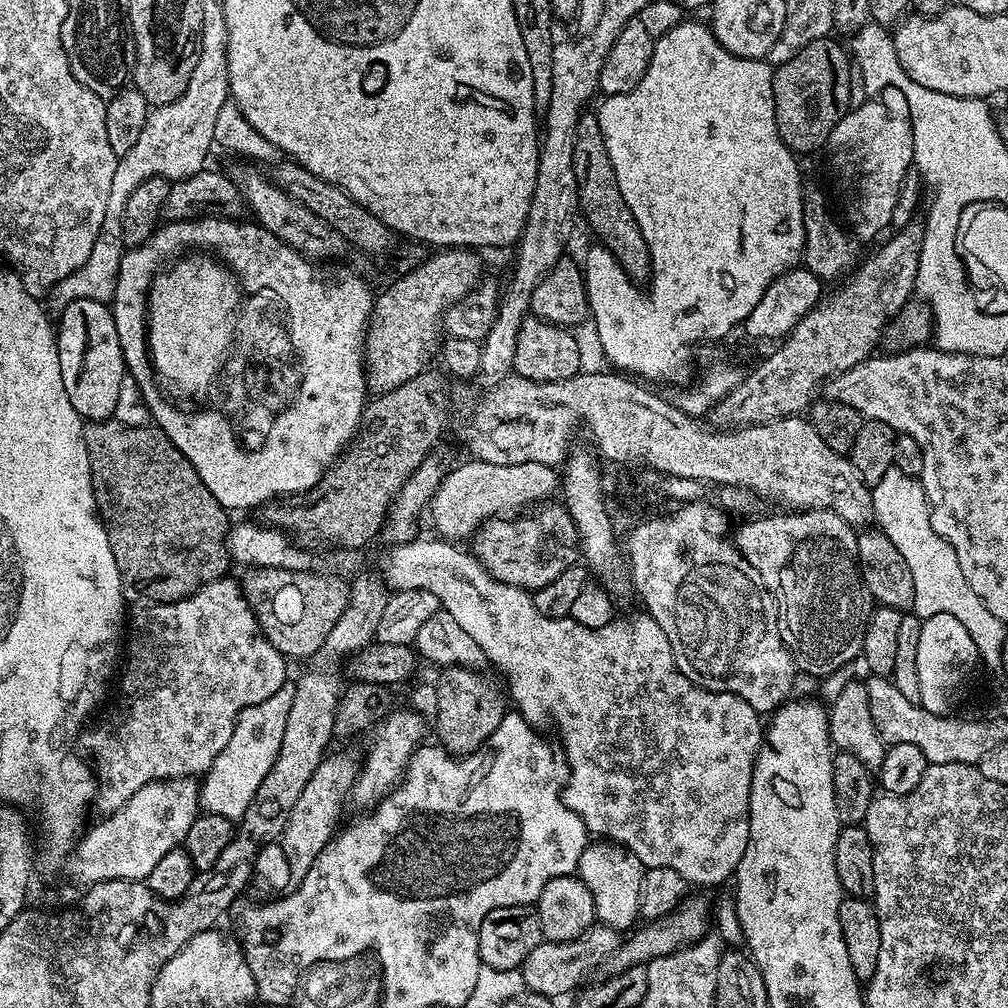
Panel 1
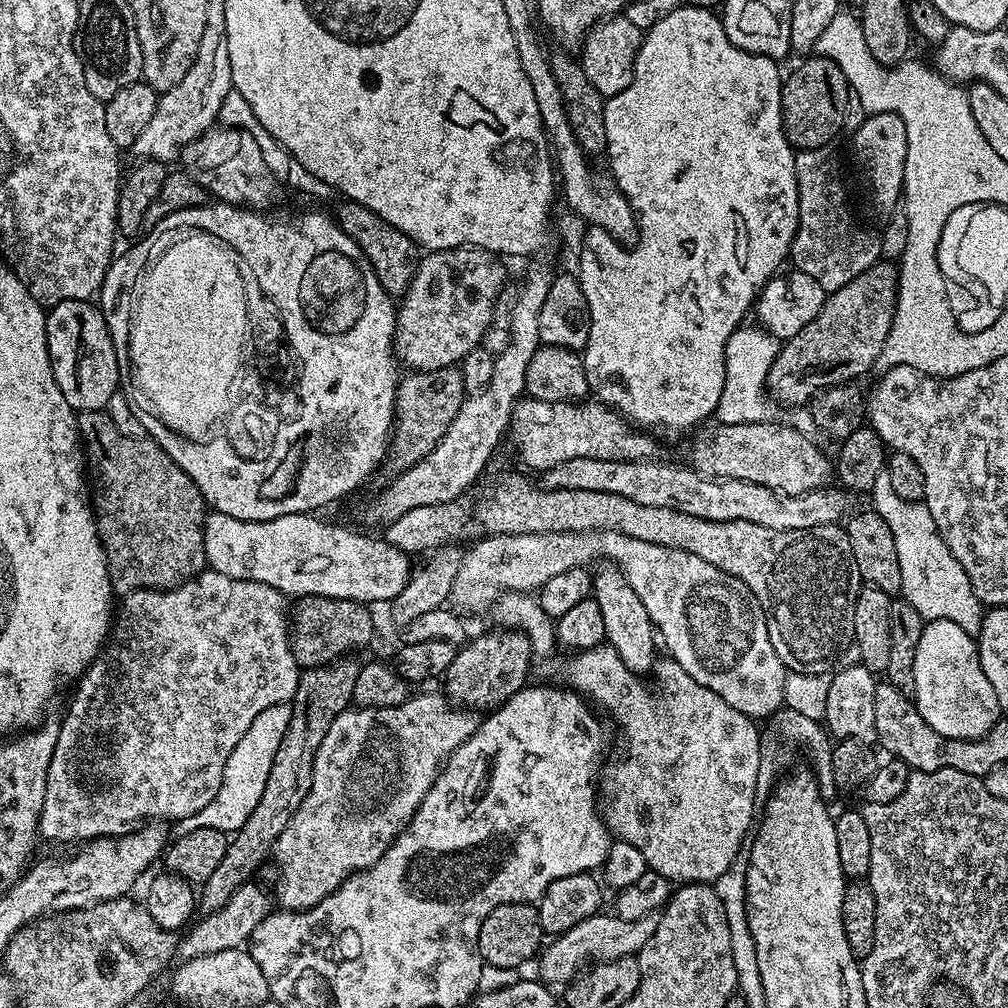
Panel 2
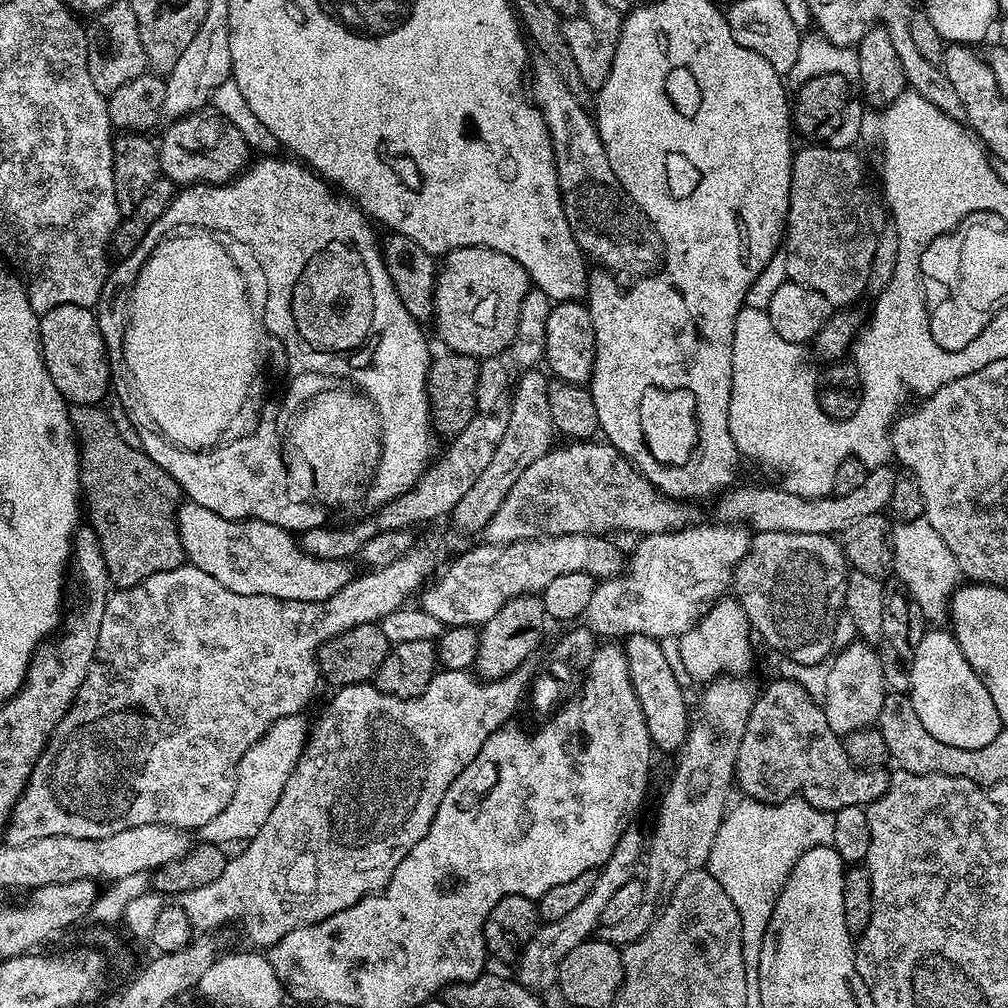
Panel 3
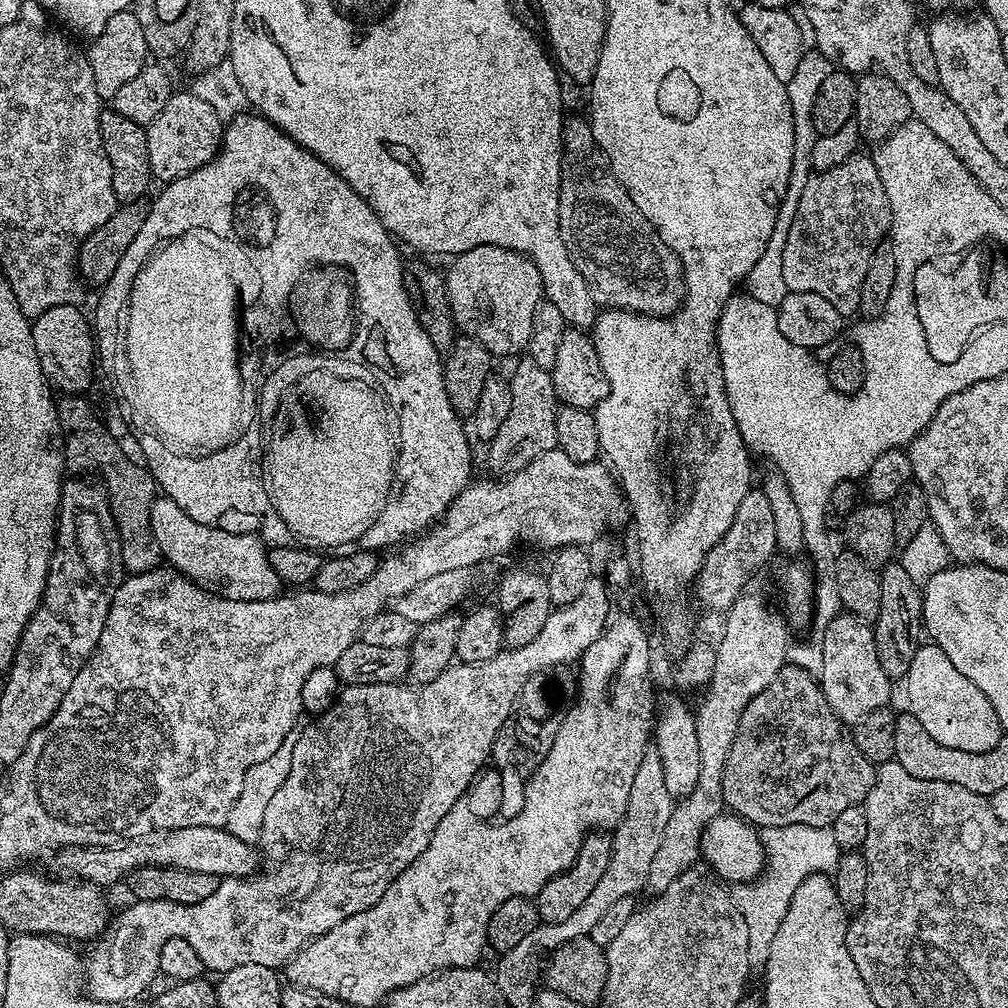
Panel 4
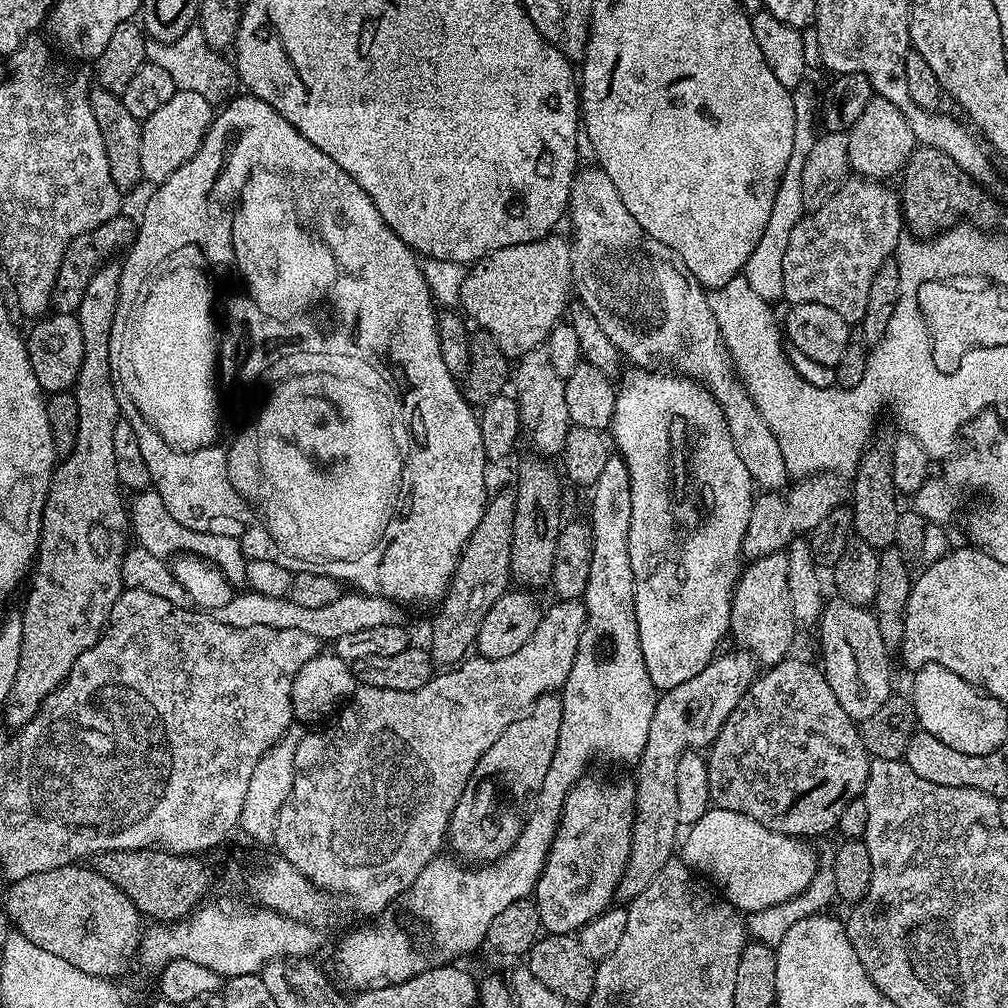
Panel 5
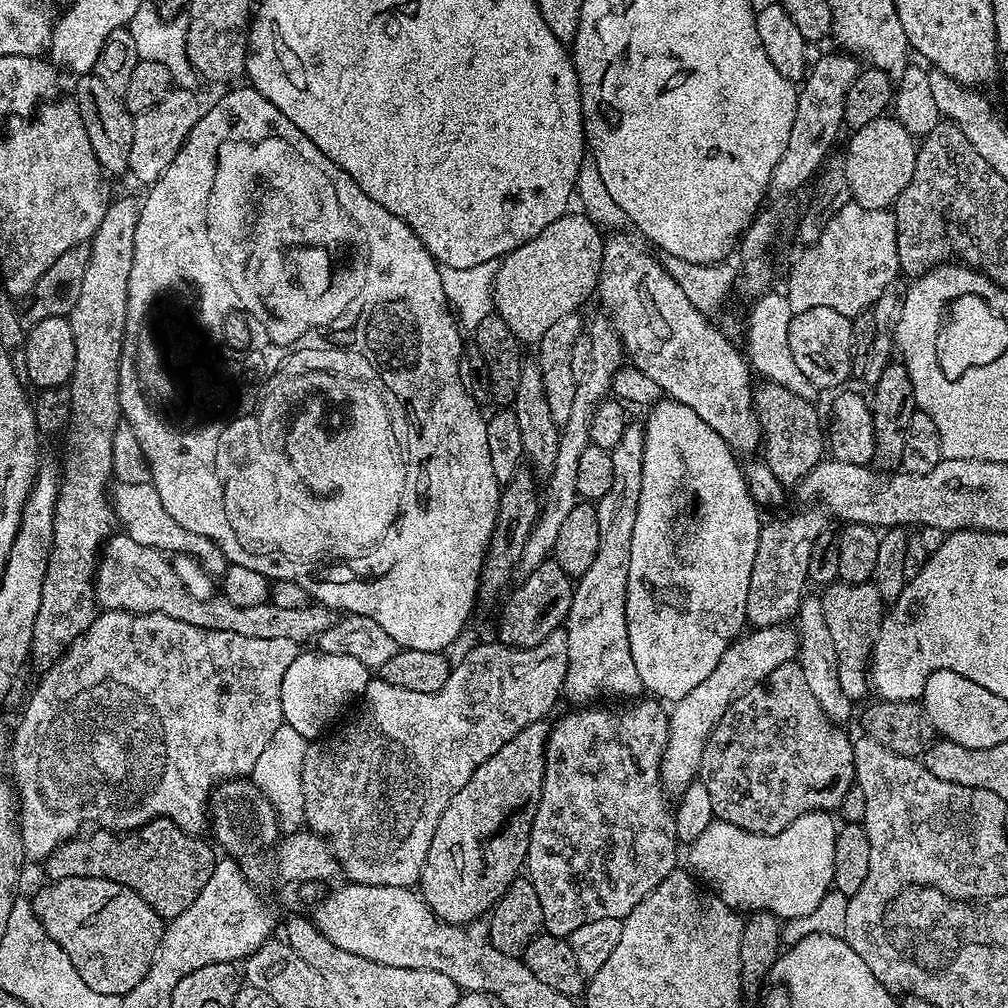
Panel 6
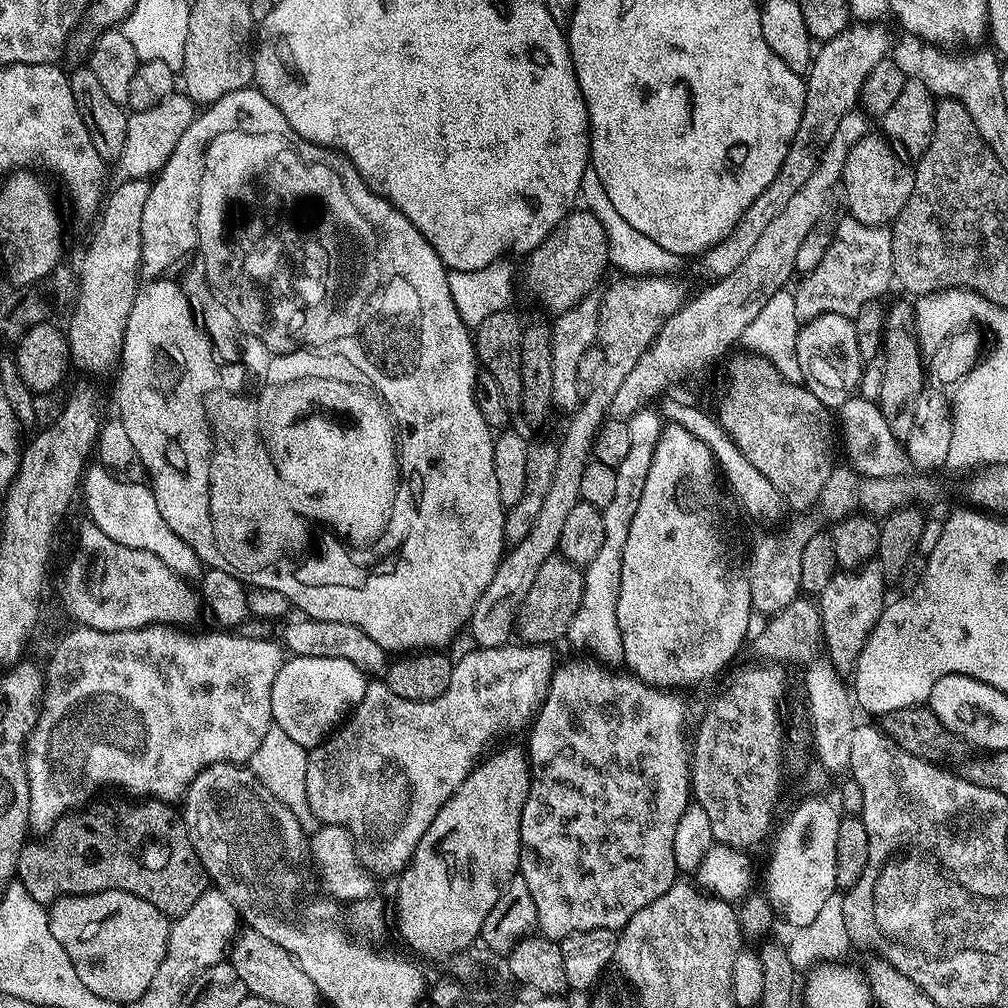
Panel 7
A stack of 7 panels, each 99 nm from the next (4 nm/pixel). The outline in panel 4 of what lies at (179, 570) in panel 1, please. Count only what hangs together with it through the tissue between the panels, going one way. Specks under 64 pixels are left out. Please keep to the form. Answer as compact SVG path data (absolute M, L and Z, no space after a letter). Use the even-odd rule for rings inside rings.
M64 394L56 400L58 426L64 439L65 469L72 474L95 474L103 484L118 526L125 569L132 574L159 569L162 564L160 547L150 530L150 510L158 495L156 480L143 463L127 455L109 434L107 423L92 413L88 398L84 394Z

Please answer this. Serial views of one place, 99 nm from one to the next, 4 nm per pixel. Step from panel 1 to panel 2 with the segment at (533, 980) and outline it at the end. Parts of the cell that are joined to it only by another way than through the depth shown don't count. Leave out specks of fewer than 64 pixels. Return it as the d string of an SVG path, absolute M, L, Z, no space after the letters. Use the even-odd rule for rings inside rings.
M597 914L578 922L570 930L566 930L561 936L555 937L539 953L540 960L539 979L549 986L567 985L577 974L589 967L593 962L613 960L623 956L636 956L646 942L650 942L654 930L658 930L659 915L643 916L642 918L618 918L615 914Z

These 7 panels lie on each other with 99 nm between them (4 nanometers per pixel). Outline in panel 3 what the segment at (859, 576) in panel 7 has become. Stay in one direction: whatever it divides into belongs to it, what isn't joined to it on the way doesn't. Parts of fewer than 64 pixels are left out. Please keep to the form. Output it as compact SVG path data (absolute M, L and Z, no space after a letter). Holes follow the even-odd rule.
M855 642L835 653L831 661L830 678L822 697L822 707L826 720L834 734L845 738L854 731L871 728L880 719L882 702L886 695L884 671L879 651L871 644Z

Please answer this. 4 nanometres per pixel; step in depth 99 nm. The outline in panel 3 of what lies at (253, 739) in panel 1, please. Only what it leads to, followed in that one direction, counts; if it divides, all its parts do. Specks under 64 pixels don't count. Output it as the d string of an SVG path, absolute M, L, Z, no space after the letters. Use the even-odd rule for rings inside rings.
M303 715L278 718L268 727L266 734L262 734L262 738L258 738L258 742L254 742L254 746L250 746L246 754L242 754L242 762L238 762L234 798L230 798L226 810L222 810L218 818L206 822L206 826L198 829L199 839L203 843L239 845L252 840L254 834L262 830L266 818L270 818L270 810L278 806L278 798L282 798L282 790L290 774L296 769L298 758L304 753L305 744L308 743L310 724L304 719Z

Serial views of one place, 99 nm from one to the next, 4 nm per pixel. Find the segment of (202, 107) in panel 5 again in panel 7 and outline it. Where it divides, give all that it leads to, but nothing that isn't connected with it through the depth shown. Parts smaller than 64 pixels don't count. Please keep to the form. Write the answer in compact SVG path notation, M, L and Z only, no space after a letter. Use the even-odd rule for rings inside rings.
M180 90L162 98L158 106L150 106L150 110L132 112L126 126L126 144L122 146L122 154L118 161L121 172L119 175L126 180L145 180L159 173L170 154L174 154L178 138L186 134L190 122L195 120L197 115L197 109L192 101Z

